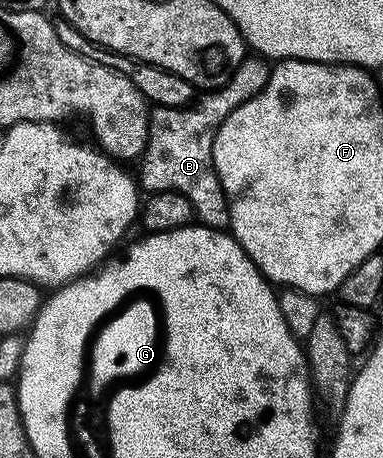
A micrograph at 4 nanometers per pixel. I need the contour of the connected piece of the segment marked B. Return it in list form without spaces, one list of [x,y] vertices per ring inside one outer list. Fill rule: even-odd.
[[[248,54],[241,61],[241,65],[237,65],[237,69],[232,73],[231,79],[227,83],[225,88],[225,94],[227,94],[227,103],[219,104],[215,103],[212,105],[208,111],[191,111],[192,109],[180,109],[178,107],[155,107],[152,110],[151,120],[150,115],[145,123],[145,146],[143,148],[143,154],[141,156],[141,164],[143,163],[143,168],[140,169],[139,175],[137,171],[137,179],[141,184],[142,190],[144,192],[150,193],[153,191],[176,191],[177,193],[181,193],[185,197],[189,197],[189,201],[195,207],[195,214],[198,216],[200,220],[206,226],[213,227],[216,229],[223,229],[228,226],[231,222],[231,208],[227,206],[227,194],[223,191],[223,186],[219,184],[219,178],[217,177],[217,173],[215,172],[215,162],[213,161],[213,141],[215,140],[215,128],[219,126],[221,122],[221,116],[227,115],[233,109],[237,109],[244,103],[245,101],[249,101],[253,96],[257,93],[261,93],[265,89],[265,85],[269,81],[269,77],[271,76],[272,64],[268,62],[268,60],[254,54]]]

